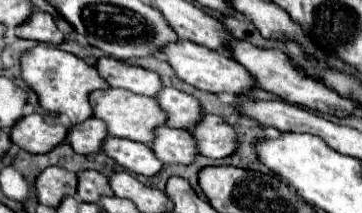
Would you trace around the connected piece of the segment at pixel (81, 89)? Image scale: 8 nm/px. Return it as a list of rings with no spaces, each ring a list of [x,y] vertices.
[[[38,45],[34,51],[22,55],[22,79],[26,85],[30,85],[46,111],[68,115],[72,125],[78,125],[80,121],[86,121],[88,117],[94,117],[92,105],[88,101],[88,95],[96,89],[110,89],[110,85],[98,75],[94,67],[84,63],[72,53],[66,53],[52,45]]]

